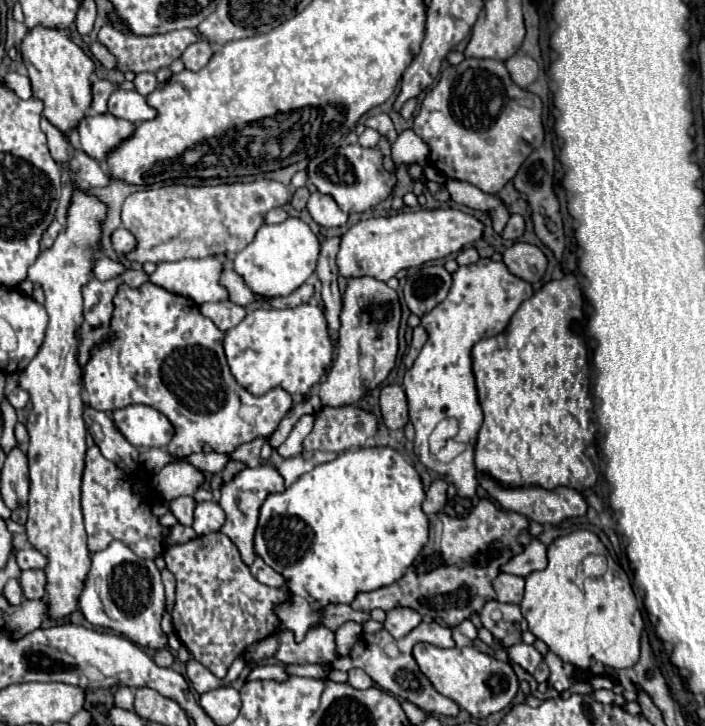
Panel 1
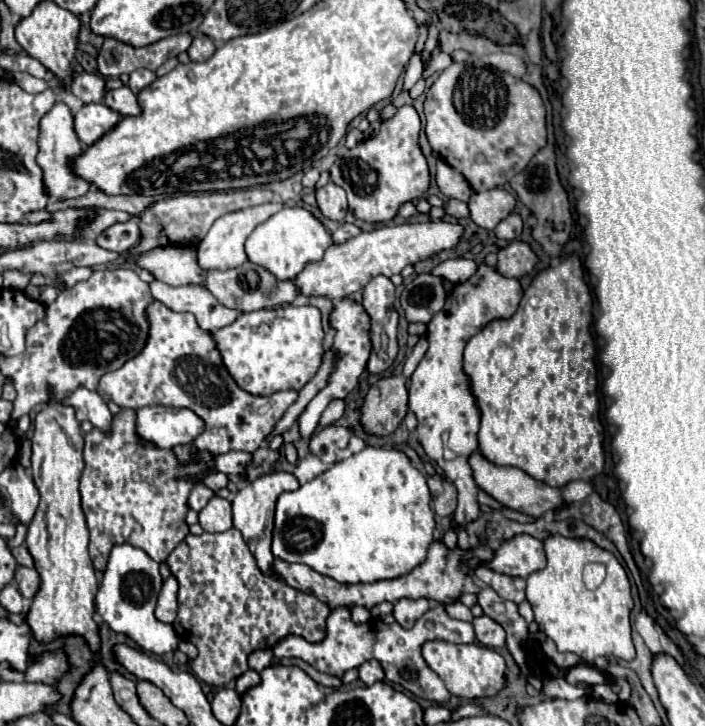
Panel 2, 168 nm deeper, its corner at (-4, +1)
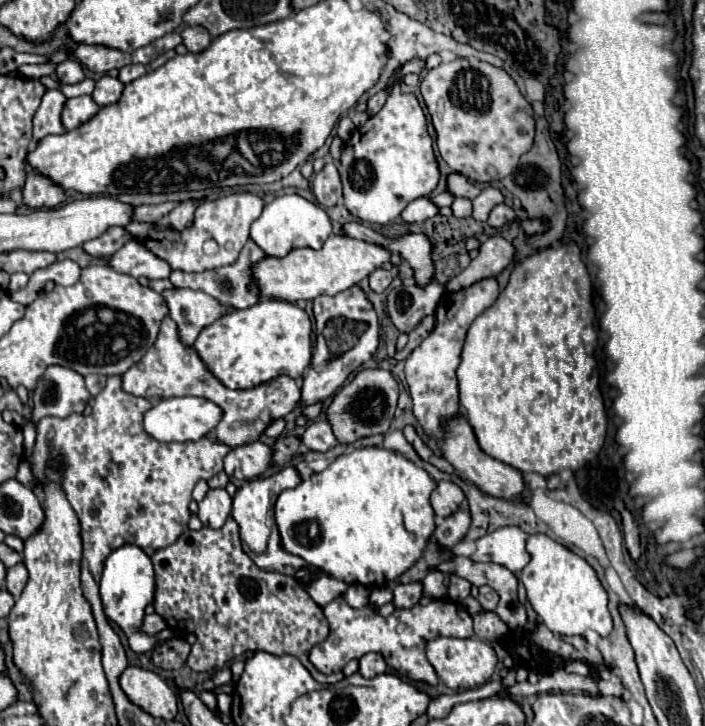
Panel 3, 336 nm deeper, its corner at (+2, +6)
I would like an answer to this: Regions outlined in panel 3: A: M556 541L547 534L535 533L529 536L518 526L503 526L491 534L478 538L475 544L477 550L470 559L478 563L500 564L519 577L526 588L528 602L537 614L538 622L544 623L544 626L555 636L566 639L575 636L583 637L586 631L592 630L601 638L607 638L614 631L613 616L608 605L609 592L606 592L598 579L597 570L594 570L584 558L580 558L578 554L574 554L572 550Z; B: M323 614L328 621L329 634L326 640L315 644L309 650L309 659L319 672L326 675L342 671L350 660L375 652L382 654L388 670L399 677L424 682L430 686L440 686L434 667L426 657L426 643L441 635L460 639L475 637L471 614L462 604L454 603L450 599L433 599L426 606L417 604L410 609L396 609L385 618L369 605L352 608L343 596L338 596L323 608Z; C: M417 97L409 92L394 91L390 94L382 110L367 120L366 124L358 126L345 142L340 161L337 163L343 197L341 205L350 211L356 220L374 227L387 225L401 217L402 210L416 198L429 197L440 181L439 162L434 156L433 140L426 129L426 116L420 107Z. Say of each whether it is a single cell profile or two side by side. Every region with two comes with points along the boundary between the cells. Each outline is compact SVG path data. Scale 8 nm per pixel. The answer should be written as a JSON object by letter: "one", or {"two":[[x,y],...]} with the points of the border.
{"A":{"two":[[528,535],[525,549],[529,553],[530,559],[521,570],[519,577]]},"B":"one","C":"one"}

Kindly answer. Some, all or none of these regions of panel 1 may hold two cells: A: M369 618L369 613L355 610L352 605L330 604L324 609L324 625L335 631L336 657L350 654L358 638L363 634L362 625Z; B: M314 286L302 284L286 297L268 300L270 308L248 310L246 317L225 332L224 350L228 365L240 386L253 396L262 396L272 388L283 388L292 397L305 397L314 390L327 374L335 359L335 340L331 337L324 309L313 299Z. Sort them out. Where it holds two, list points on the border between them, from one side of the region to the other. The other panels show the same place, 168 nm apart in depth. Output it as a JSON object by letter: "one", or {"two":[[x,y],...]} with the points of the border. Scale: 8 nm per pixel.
{"A":{"two":[[361,625],[355,621],[345,621],[335,631]]},"B":{"two":[[313,300],[294,307],[271,307]]}}

